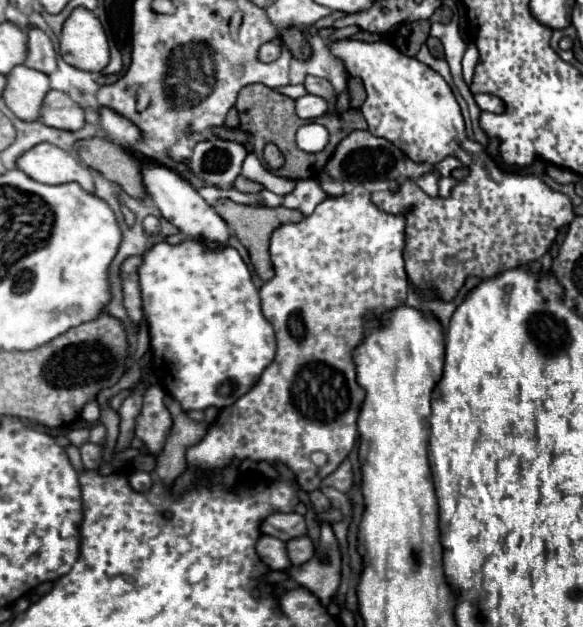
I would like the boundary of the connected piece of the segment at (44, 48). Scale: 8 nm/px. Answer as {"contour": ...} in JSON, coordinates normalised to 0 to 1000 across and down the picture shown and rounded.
{"contour":[[[39,45],[39,48],[50,57],[50,89],[43,96],[43,105],[67,112],[74,118],[91,118],[98,112],[98,96],[84,57],[63,45]]]}

